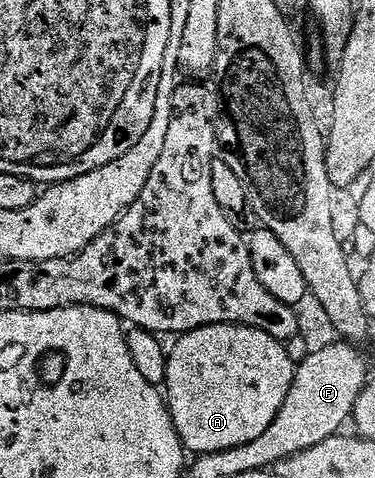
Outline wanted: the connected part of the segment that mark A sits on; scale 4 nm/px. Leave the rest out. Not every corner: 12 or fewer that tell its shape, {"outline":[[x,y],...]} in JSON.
{"outline":[[255,327],[177,336],[164,398],[195,456],[256,441],[288,397]]}

